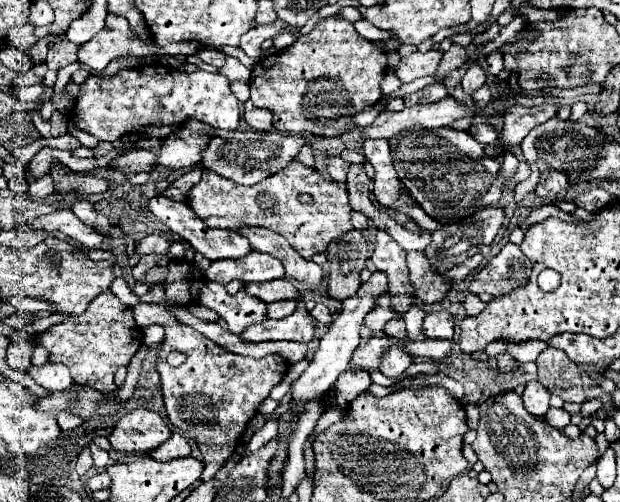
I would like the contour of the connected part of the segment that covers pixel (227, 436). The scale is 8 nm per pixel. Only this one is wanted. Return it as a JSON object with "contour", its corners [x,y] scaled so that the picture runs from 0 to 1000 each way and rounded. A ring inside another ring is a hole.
{"contour":[[[300,514],[277,518],[271,538],[274,542],[265,566],[265,598],[255,606],[226,602],[213,614],[213,622],[223,651],[258,645],[268,657],[265,681],[252,705],[252,725],[255,725],[252,737],[258,745],[265,809],[268,809],[274,845],[300,861],[319,884],[326,912],[329,912],[329,940],[323,956],[335,960],[348,948],[355,928],[377,904],[390,873],[390,861],[397,857],[400,841],[413,829],[423,797],[429,797],[435,777],[458,753],[465,737],[465,717],[448,705],[426,709],[426,713],[397,713],[397,709],[371,705],[358,697],[355,689],[348,689],[332,669],[326,669],[323,661],[310,657],[306,649],[290,645],[281,633],[281,625],[271,622],[271,614],[303,610],[310,602],[319,602],[323,574],[329,574],[332,554]],[[277,697],[300,701],[303,717],[297,721],[297,729],[277,733],[268,721],[268,709]]]}

